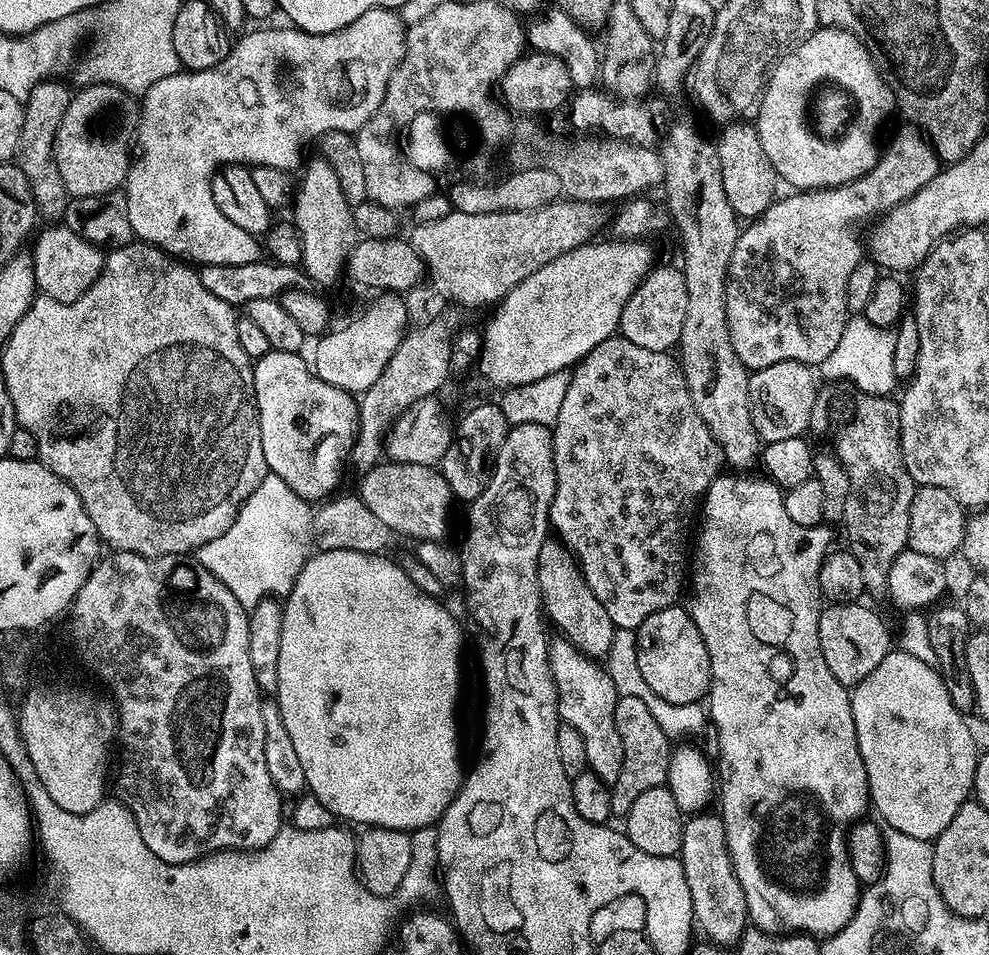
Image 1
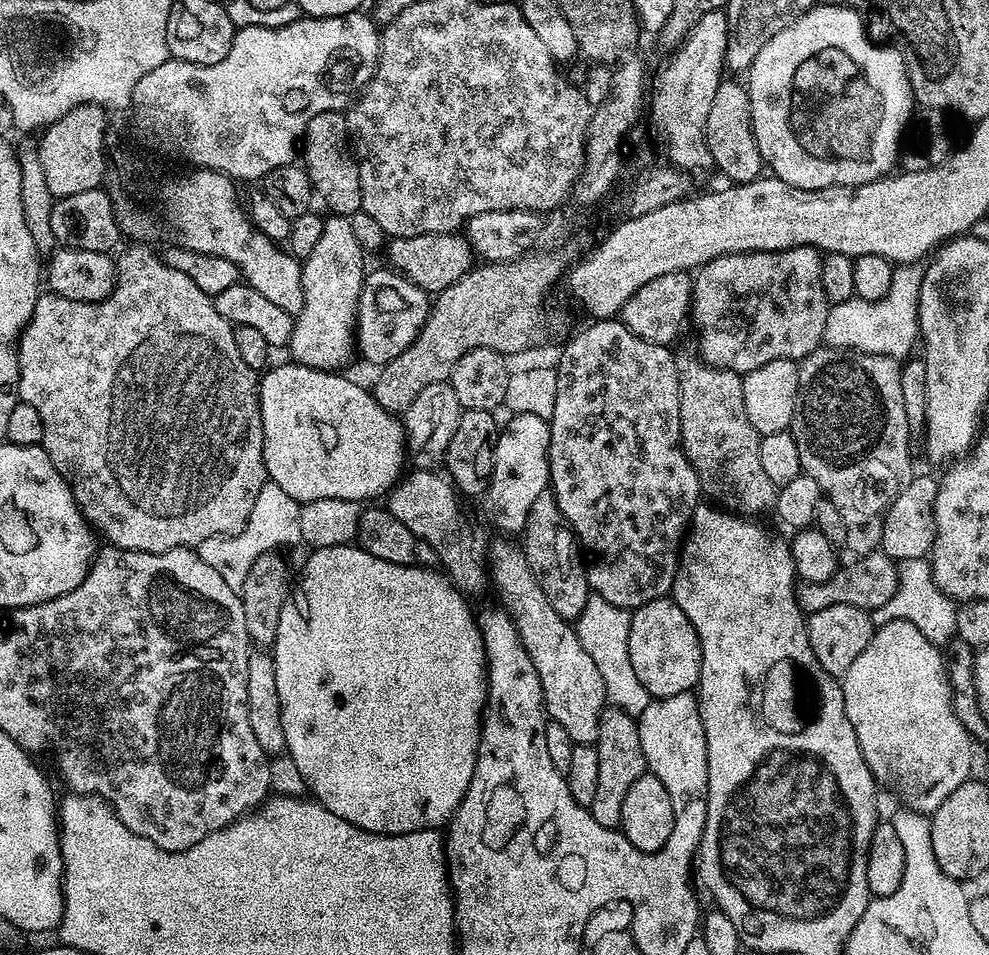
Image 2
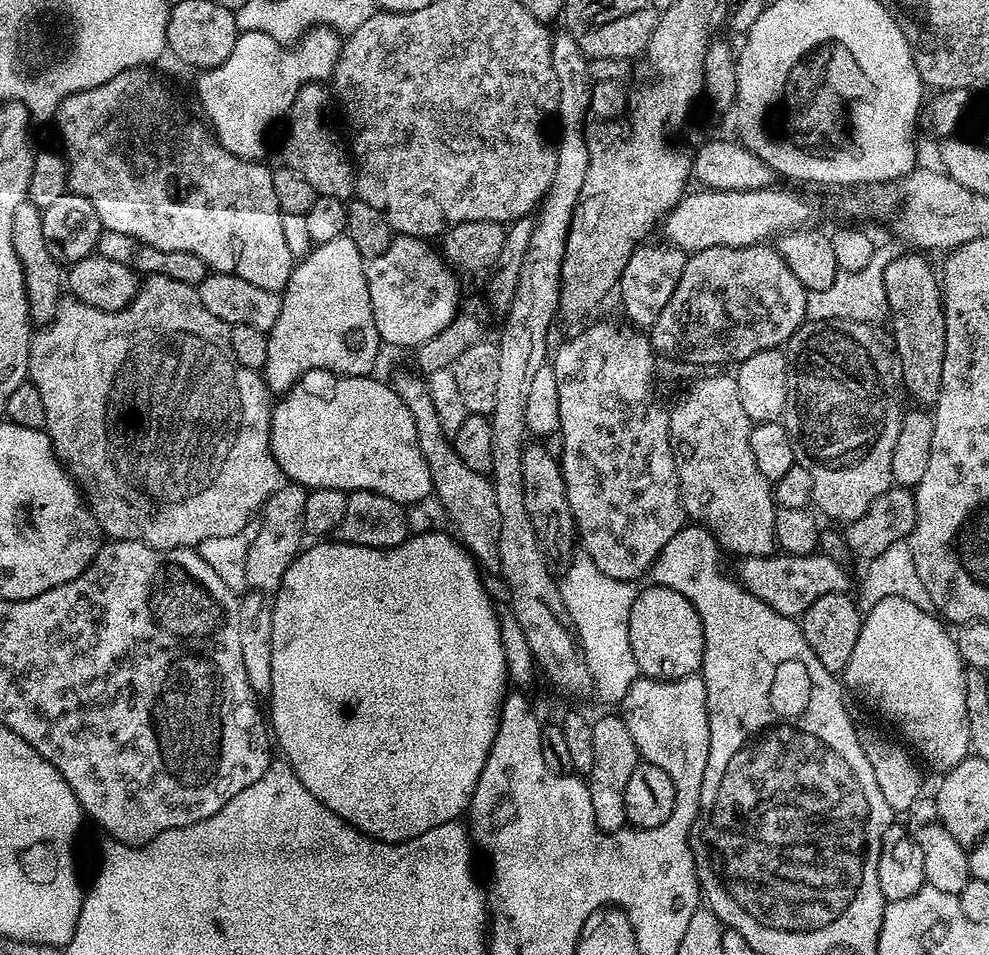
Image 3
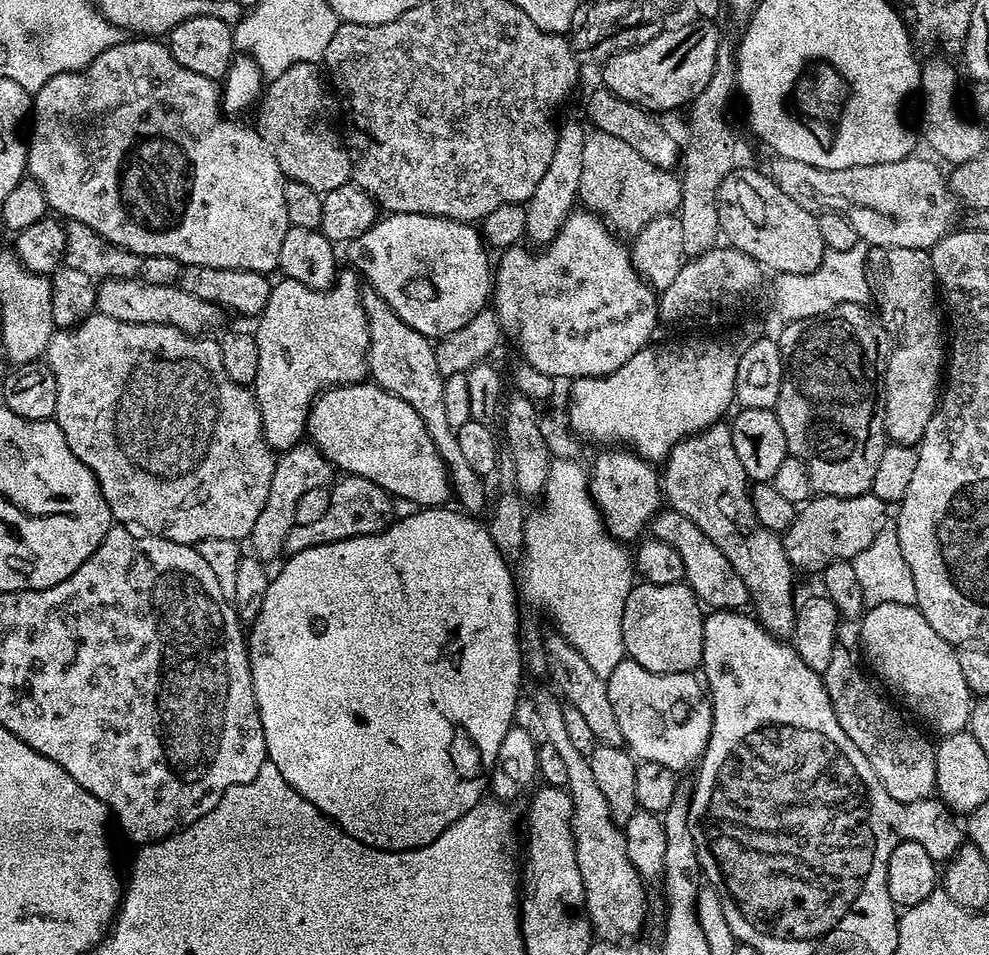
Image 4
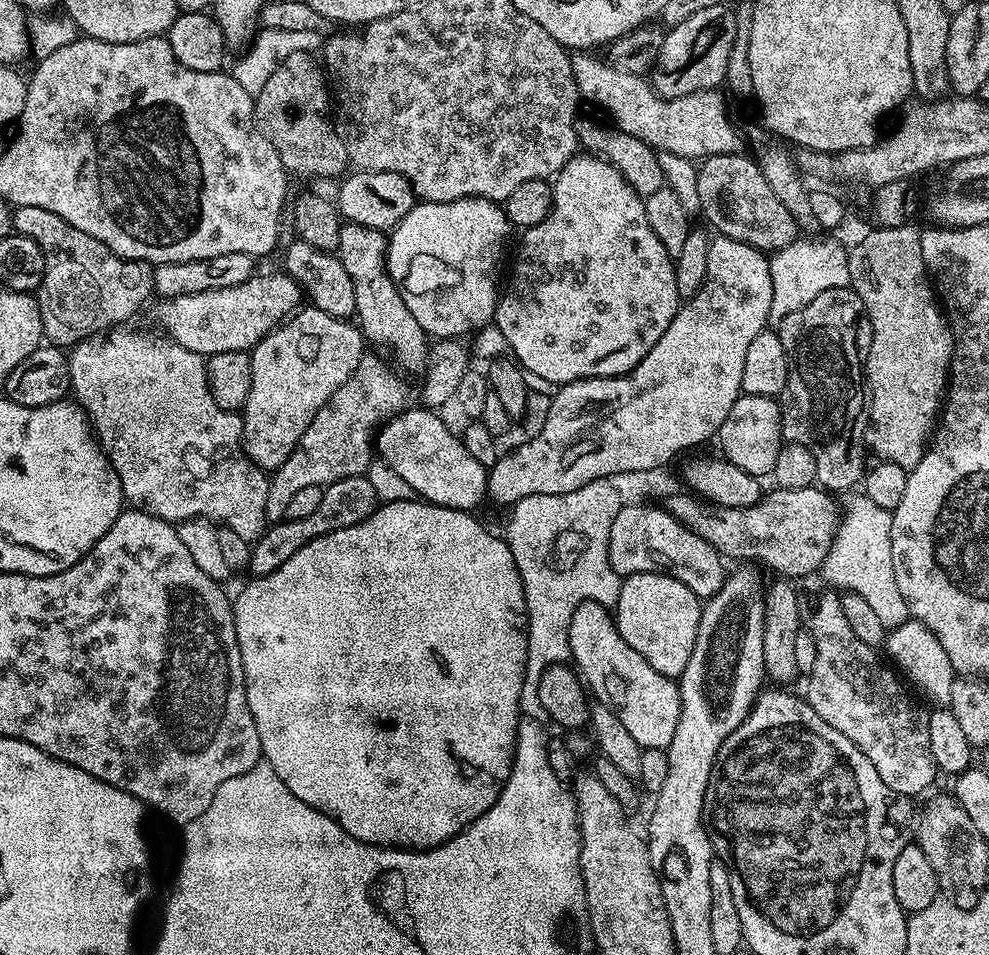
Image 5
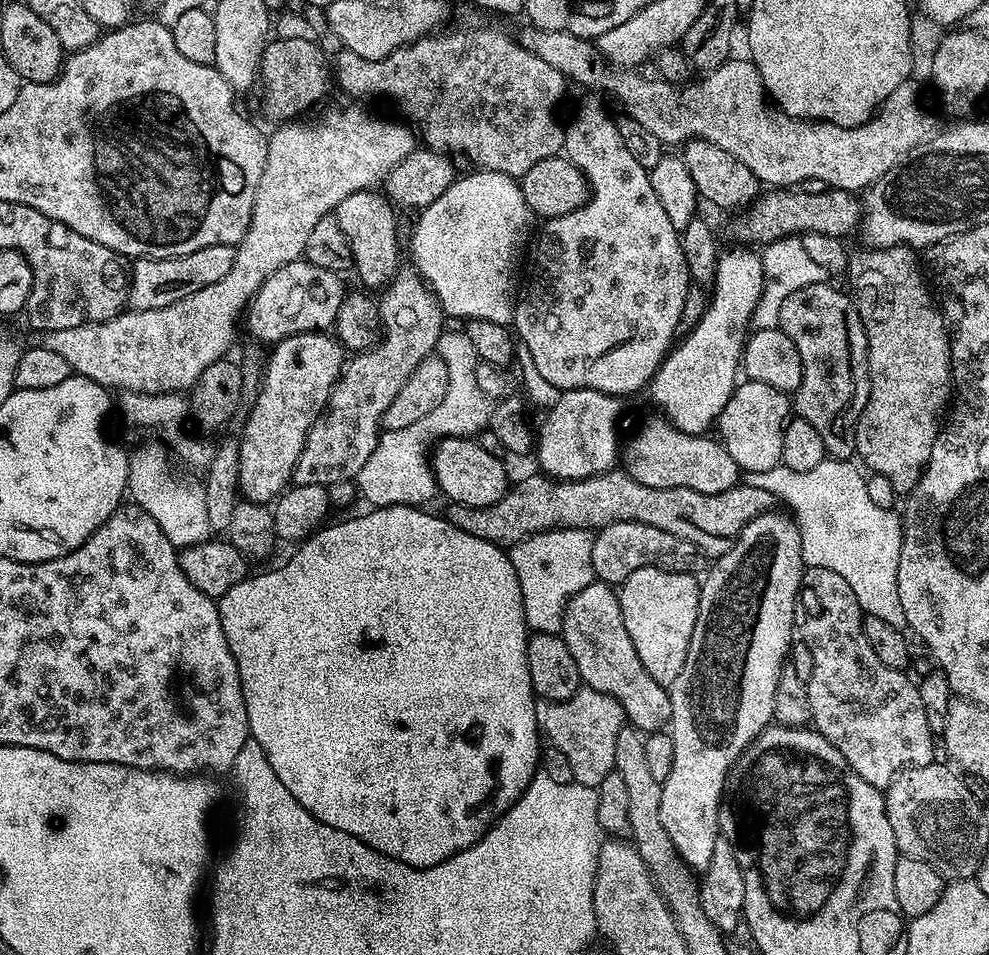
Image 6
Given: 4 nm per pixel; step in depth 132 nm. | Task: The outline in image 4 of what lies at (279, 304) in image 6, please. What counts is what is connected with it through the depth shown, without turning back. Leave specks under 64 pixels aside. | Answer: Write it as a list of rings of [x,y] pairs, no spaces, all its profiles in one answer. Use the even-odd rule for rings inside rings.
[[[117,276],[103,280],[98,286],[95,311],[106,318],[118,318],[118,322],[165,324],[193,334],[211,333],[211,328],[218,327],[225,316],[218,305],[204,302],[202,298],[194,298],[194,294],[186,294],[186,290],[176,284],[154,286],[142,280]]]

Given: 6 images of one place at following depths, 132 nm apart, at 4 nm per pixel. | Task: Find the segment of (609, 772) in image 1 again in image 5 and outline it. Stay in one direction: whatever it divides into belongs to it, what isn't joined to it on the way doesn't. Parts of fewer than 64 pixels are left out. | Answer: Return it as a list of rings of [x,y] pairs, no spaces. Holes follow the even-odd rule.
[[[341,223],[338,255],[342,266],[346,266],[346,274],[350,274],[356,307],[355,319],[365,341],[371,347],[372,344],[376,347],[373,349],[383,350],[385,353],[392,352],[391,363],[401,373],[423,373],[428,363],[430,337],[422,330],[422,326],[418,326],[414,314],[410,314],[406,302],[402,302],[398,286],[394,286],[390,278],[385,233],[378,231],[377,228]]]

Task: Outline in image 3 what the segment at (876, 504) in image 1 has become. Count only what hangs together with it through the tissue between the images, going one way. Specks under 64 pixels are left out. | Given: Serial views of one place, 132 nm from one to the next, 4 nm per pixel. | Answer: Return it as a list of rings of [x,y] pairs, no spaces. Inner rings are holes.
[[[814,320],[805,322],[797,332],[794,333],[786,345],[784,357],[788,363],[788,377],[786,378],[786,406],[782,423],[786,434],[792,443],[792,449],[796,455],[796,463],[800,464],[814,478],[814,490],[812,491],[812,504],[820,507],[821,517],[829,516],[832,520],[844,520],[851,522],[862,518],[866,510],[881,494],[893,487],[892,471],[890,461],[894,454],[894,442],[898,438],[900,429],[900,418],[902,407],[900,408],[900,396],[902,397],[902,370],[900,369],[900,359],[896,353],[896,341],[892,339],[887,331],[884,332],[876,324],[867,324],[857,320]]]

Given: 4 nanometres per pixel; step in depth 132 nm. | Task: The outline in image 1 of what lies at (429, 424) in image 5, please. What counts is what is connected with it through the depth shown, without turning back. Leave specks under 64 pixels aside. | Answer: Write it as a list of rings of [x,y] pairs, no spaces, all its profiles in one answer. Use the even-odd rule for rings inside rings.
[[[267,352],[252,365],[254,394],[262,434],[262,454],[266,454],[269,473],[282,478],[282,482],[286,482],[286,486],[290,486],[290,490],[302,499],[320,502],[337,491],[335,488],[339,486],[340,475],[349,463],[351,448],[359,430],[360,409],[353,393],[330,386],[330,382],[322,382],[304,358],[299,352]]]

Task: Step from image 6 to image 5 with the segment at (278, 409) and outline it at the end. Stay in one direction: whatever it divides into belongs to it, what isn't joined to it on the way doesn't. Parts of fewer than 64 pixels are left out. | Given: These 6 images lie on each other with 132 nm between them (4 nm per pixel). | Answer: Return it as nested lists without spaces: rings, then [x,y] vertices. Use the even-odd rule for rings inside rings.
[[[304,306],[292,313],[283,324],[272,328],[251,349],[252,381],[250,394],[246,398],[242,415],[244,417],[244,448],[248,457],[262,469],[275,470],[290,458],[294,446],[306,434],[306,426],[314,422],[314,414],[326,406],[330,394],[354,374],[360,359],[366,354],[363,332],[355,323],[318,310],[315,306]]]

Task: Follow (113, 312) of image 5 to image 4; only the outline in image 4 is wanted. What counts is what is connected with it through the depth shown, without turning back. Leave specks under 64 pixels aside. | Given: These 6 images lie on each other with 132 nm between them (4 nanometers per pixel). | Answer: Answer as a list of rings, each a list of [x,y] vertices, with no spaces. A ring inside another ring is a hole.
[[[68,220],[64,224],[66,230],[66,250],[64,258],[59,268],[52,273],[52,297],[54,298],[54,322],[57,329],[74,328],[81,320],[93,315],[96,306],[96,295],[98,286],[103,280],[109,280],[117,276],[118,278],[130,278],[131,280],[142,280],[146,284],[154,286],[166,286],[176,284],[179,281],[182,265],[174,258],[165,256],[139,256],[133,252],[128,252],[125,248],[120,248],[116,244],[111,244],[106,238],[102,238],[90,226],[86,226],[77,220]]]

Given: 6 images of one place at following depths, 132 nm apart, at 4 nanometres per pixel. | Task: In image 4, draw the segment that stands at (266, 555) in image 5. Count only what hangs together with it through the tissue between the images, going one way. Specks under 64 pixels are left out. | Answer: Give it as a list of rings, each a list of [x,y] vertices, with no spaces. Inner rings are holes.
[[[351,474],[340,479],[331,485],[330,507],[327,508],[326,515],[314,522],[295,523],[288,531],[288,536],[284,539],[284,552],[288,556],[298,554],[302,550],[310,550],[310,546],[326,546],[330,542],[342,542],[346,538],[378,534],[392,523],[394,497],[386,490],[382,490],[382,486],[370,482],[370,478]]]

